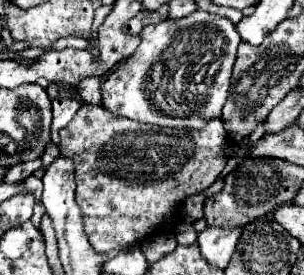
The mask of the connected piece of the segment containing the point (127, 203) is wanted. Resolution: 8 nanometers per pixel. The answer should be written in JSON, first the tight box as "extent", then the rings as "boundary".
{"extent":[59,103,227,253],"boundary":[[[85,103],[69,121],[69,125],[59,131],[59,139],[61,155],[71,157],[75,163],[75,201],[83,213],[85,235],[97,253],[111,253],[113,249],[133,243],[135,239],[143,239],[147,233],[155,231],[165,213],[175,211],[183,199],[207,189],[227,163],[221,153],[221,145],[227,139],[227,133],[219,119],[209,121],[203,129],[197,131],[171,127],[163,129],[155,125],[141,125],[119,117],[101,105]]]}

